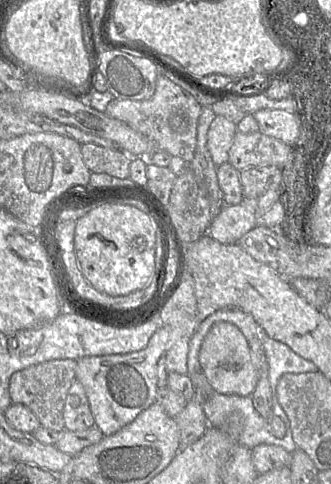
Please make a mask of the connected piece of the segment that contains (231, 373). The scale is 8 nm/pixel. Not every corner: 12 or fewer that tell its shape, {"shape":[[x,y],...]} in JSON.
{"shape":[[230,322],[210,328],[199,351],[220,394],[251,396],[259,373]]}

